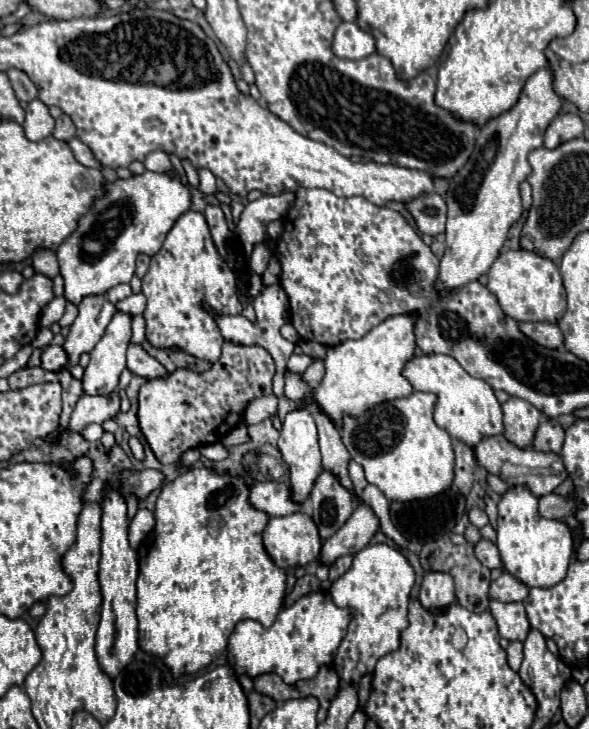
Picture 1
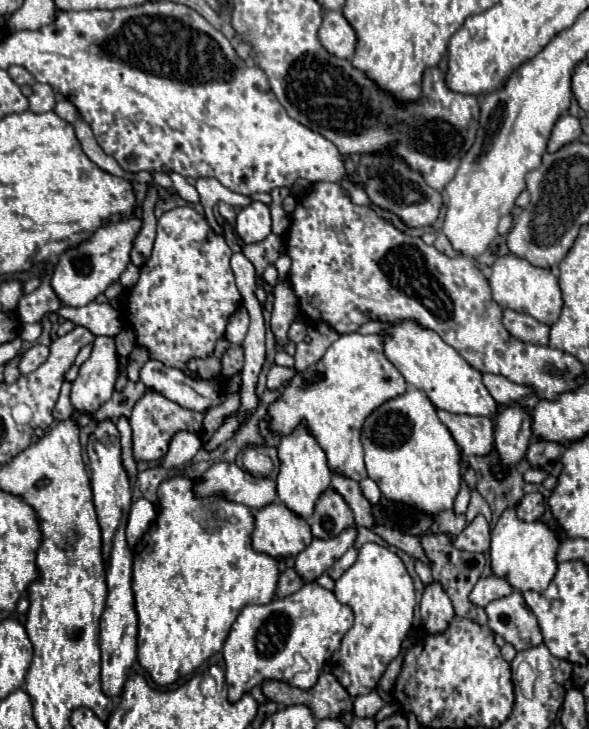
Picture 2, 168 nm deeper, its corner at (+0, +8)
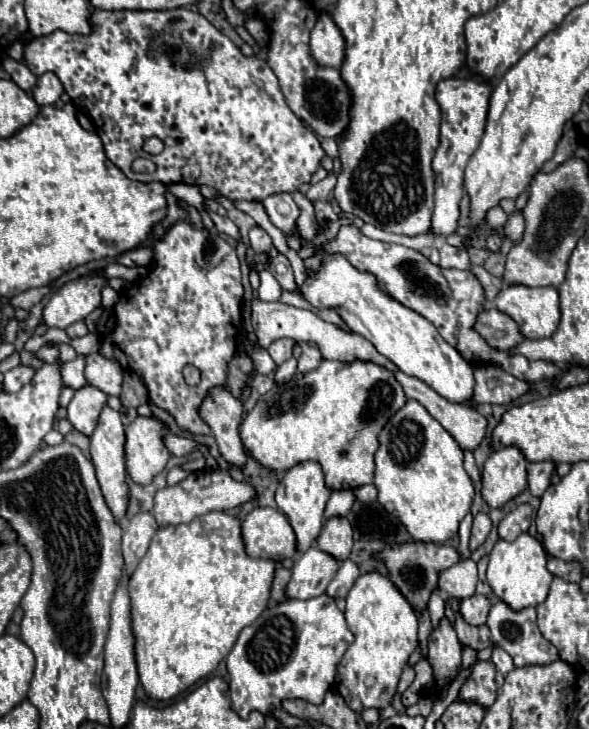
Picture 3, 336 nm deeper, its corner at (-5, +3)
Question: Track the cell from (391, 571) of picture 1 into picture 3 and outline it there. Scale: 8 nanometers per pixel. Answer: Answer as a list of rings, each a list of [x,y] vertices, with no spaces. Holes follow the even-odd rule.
[[[367,573],[357,579],[347,595],[345,619],[355,641],[339,663],[337,691],[355,713],[371,707],[385,709],[393,701],[409,655],[417,649],[417,615],[405,597],[393,589],[389,577],[381,573]]]

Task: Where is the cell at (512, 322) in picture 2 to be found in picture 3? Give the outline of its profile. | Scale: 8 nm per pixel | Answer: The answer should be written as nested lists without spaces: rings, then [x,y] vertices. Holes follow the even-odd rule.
[[[483,309],[477,315],[473,329],[485,339],[487,345],[501,351],[507,351],[523,341],[521,331],[517,329],[517,323],[509,315],[497,309]]]

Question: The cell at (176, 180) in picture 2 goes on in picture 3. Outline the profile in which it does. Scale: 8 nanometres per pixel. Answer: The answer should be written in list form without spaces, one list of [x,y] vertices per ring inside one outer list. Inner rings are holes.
[[[208,211],[213,222],[215,223],[216,229],[218,232],[225,233],[237,241],[240,240],[241,236],[237,226],[227,217],[221,217],[220,215]]]

